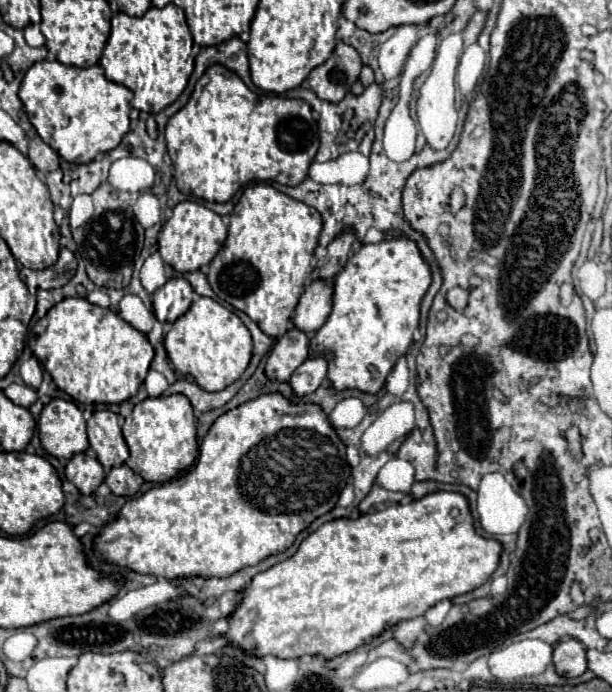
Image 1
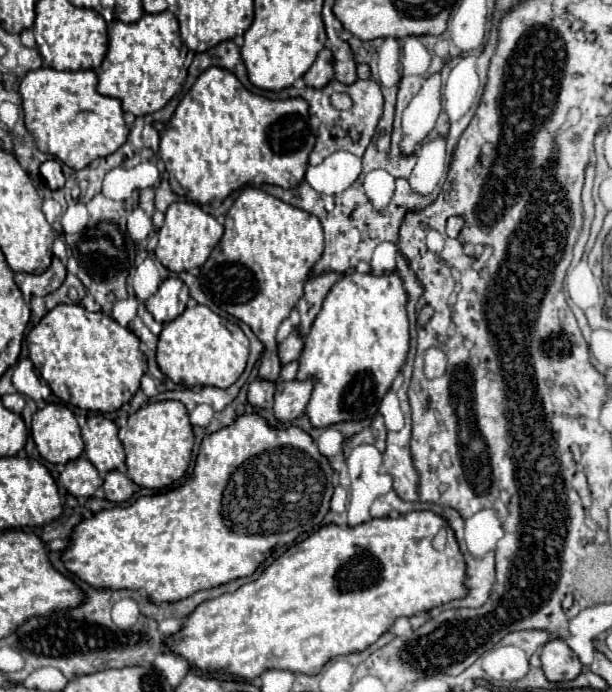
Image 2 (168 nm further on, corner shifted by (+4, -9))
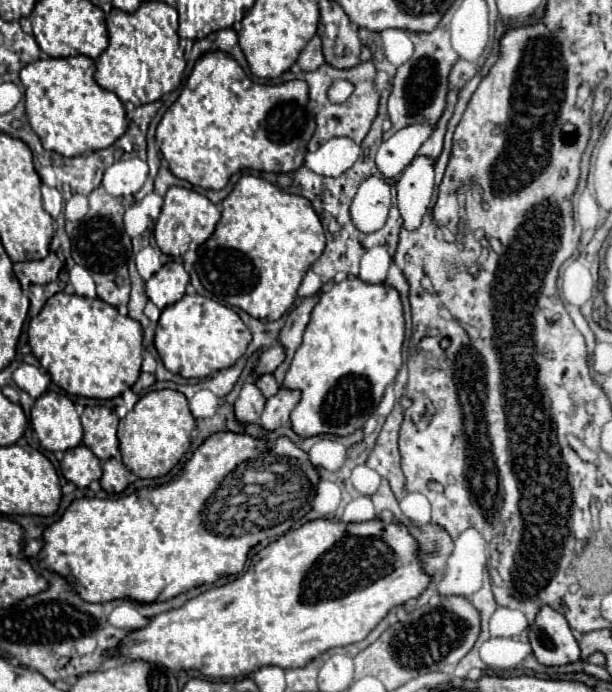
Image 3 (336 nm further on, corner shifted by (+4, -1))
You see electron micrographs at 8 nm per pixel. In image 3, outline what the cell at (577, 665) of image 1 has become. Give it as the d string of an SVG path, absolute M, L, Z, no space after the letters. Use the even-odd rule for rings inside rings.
M542 606L538 612L536 622L528 630L528 640L536 660L544 666L564 666L580 660L580 648L566 618L550 606Z

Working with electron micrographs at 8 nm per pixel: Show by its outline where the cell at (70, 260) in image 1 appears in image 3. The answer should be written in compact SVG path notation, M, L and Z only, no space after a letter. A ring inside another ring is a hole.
M50 252L44 260L38 262L18 262L13 265L14 274L24 291L27 291L31 285L42 286L54 282L58 278L60 268L62 262L54 252Z

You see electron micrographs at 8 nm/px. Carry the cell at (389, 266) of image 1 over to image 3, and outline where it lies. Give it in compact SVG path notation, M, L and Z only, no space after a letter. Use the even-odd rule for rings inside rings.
M346 278L334 282L332 288L320 296L312 310L310 324L304 332L304 342L296 350L294 360L286 372L284 386L302 392L302 400L296 404L290 416L290 424L300 436L314 434L336 434L348 436L362 428L368 416L376 410L384 396L384 390L394 382L402 366L402 344L404 344L404 312L400 294L388 284L368 284L360 278Z

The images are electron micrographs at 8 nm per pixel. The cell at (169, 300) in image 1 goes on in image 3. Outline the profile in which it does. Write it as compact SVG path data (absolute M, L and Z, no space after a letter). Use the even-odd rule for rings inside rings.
M168 262L146 282L146 296L162 310L184 296L188 280L188 272L180 262Z

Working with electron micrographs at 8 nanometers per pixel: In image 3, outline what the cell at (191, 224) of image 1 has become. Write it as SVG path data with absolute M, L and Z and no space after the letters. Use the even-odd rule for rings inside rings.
M172 186L164 196L162 214L154 226L156 244L168 256L174 256L174 258L184 256L188 250L196 250L202 242L206 242L206 238L210 238L210 234L214 232L214 226L218 224L218 218L220 218L220 210L206 196L188 188Z

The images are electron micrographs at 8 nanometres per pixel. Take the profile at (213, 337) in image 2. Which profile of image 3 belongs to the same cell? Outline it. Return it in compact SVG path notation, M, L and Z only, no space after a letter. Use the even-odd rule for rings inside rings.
M186 294L180 302L162 310L154 342L170 372L180 374L182 378L208 378L226 366L234 366L234 362L244 356L250 340L250 330L234 310L200 294Z

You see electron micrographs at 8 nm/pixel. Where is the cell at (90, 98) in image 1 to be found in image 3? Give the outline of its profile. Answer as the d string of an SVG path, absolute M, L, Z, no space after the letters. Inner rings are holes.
M88 56L46 58L46 60L36 60L22 68L20 82L24 84L24 90L26 90L26 116L30 120L32 130L38 134L46 150L54 150L62 156L72 158L86 152L108 148L126 132L128 120L126 120L124 104L114 92L104 90L96 84L94 72L96 72L96 62Z

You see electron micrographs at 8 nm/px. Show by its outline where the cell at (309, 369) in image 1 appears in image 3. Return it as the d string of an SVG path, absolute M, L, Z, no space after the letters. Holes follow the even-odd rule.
M280 386L280 390L266 402L266 408L260 418L262 426L266 430L276 430L278 426L288 424L290 412L298 402L300 402L300 390L290 390L290 388Z

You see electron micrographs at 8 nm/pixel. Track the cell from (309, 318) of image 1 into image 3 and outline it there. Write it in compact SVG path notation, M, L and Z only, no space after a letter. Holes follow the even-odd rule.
M276 344L268 350L264 350L256 364L256 370L258 370L256 376L264 374L264 372L274 372L284 362L284 358L286 358L286 350L282 350L282 344Z

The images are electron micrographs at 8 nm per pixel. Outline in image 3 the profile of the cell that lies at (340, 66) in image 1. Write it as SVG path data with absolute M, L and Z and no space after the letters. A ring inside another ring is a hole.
M314 36L308 46L300 52L298 56L298 66L306 70L318 70L318 66L324 64L324 54L322 54L322 40L320 36Z

